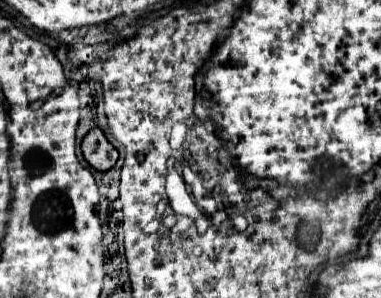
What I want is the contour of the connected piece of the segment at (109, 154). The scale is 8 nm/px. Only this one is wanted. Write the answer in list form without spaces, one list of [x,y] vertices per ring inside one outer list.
[[[94,127],[92,131],[88,131],[88,135],[82,141],[82,153],[84,159],[96,169],[96,171],[108,171],[114,167],[116,159],[118,159],[118,151],[114,149],[114,145],[106,139],[104,131]]]

